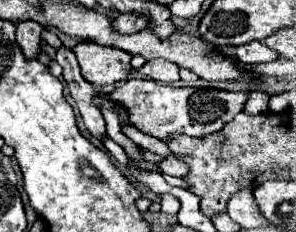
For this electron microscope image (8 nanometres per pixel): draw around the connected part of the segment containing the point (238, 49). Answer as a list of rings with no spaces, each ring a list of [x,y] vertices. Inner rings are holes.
[[[259,40],[235,46],[233,50],[235,50],[235,56],[245,64],[263,64],[279,58],[277,52],[273,52],[271,48],[267,48],[265,42],[259,42]]]

